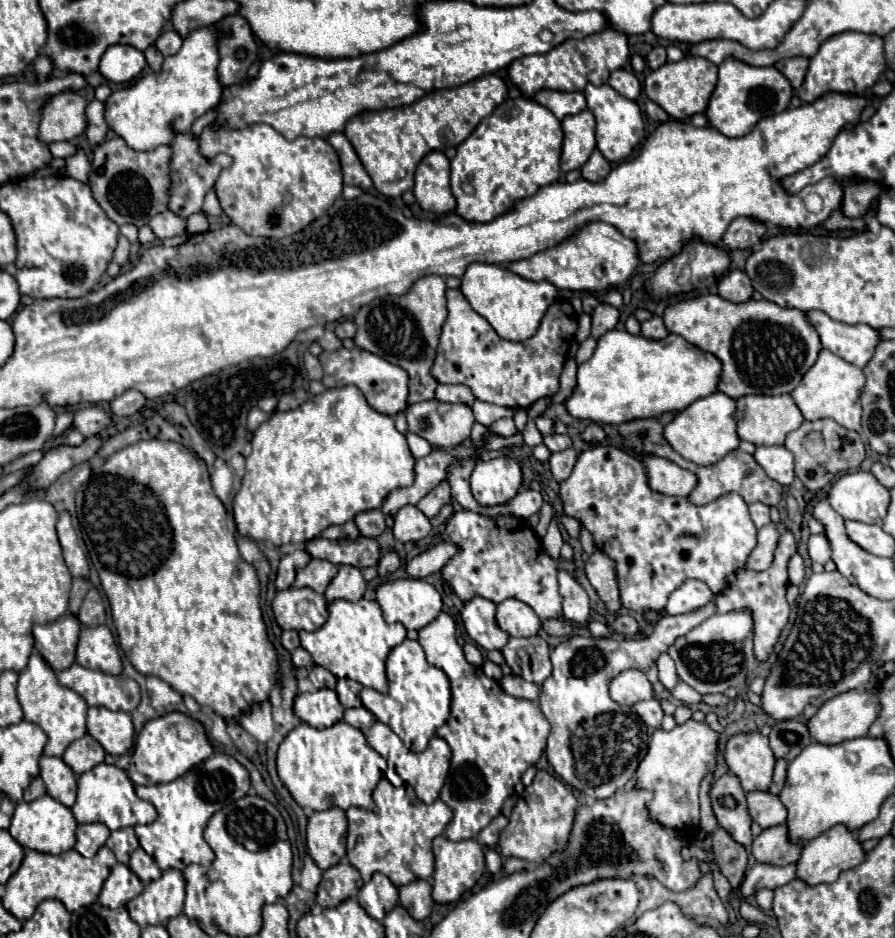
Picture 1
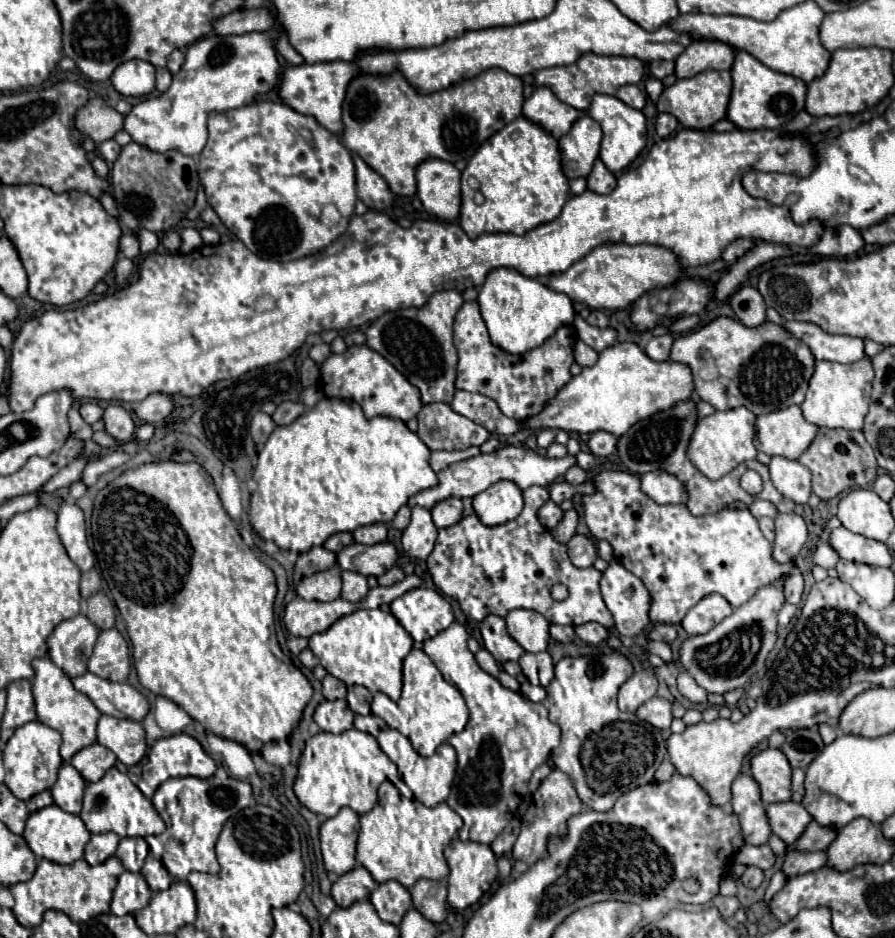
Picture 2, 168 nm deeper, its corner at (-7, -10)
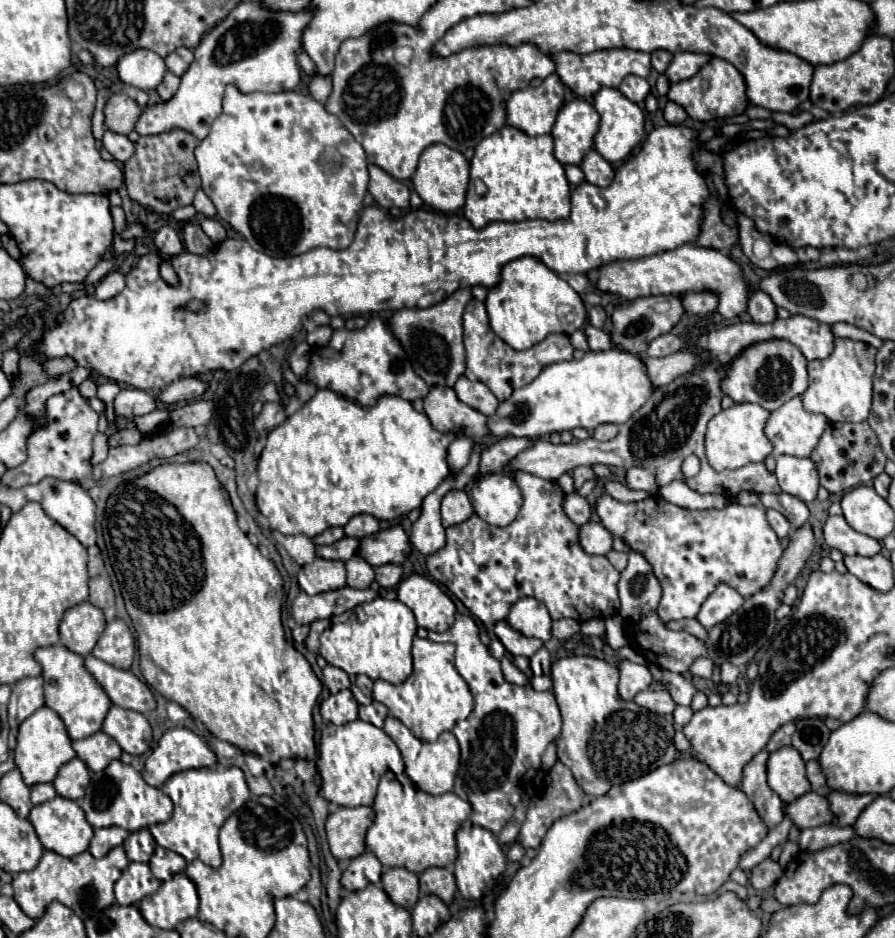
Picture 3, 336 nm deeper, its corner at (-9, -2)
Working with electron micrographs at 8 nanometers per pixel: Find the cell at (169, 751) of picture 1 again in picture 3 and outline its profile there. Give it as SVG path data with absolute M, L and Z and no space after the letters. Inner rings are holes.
M175 727L163 733L153 753L147 757L143 771L145 782L156 788L179 771L213 767L217 763L209 745L185 727Z

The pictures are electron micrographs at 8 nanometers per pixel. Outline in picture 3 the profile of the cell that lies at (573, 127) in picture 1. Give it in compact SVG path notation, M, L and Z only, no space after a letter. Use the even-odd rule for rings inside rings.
M573 99L573 101L565 103L565 107L559 111L555 127L551 131L553 141L555 141L555 157L557 157L557 161L563 163L563 165L581 165L583 157L593 147L593 139L595 139L597 129L599 129L599 113L595 111L595 107L589 101Z

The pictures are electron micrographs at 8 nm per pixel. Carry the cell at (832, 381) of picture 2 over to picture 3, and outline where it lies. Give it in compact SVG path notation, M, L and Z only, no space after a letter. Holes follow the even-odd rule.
M835 339L833 353L823 361L809 361L809 389L801 395L803 407L811 413L821 413L829 421L855 421L861 423L867 419L871 409L871 383L875 371L875 353L877 349L851 341Z

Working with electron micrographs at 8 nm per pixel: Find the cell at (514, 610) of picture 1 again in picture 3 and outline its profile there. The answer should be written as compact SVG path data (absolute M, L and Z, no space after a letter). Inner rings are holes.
M519 599L511 607L507 623L525 637L535 637L543 643L551 639L551 615L547 607L537 599Z

